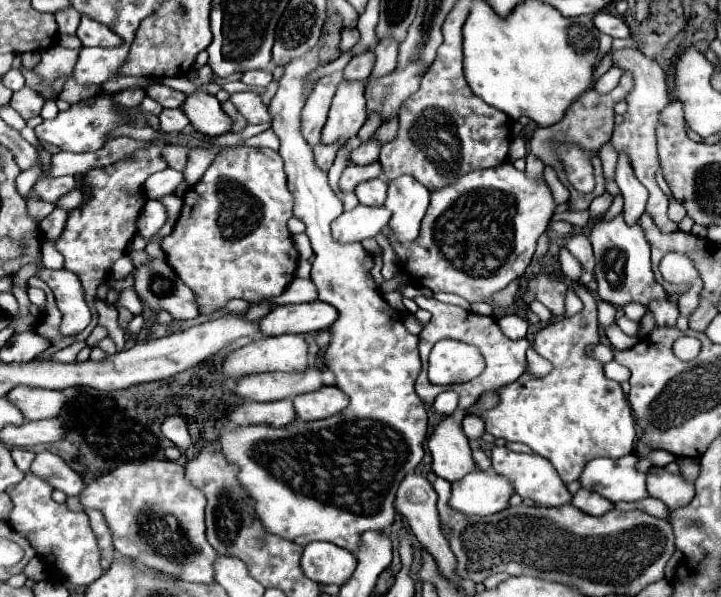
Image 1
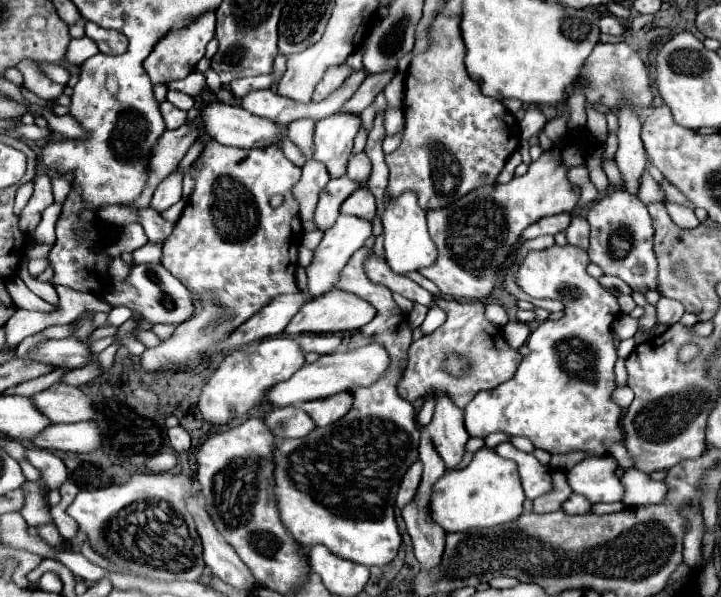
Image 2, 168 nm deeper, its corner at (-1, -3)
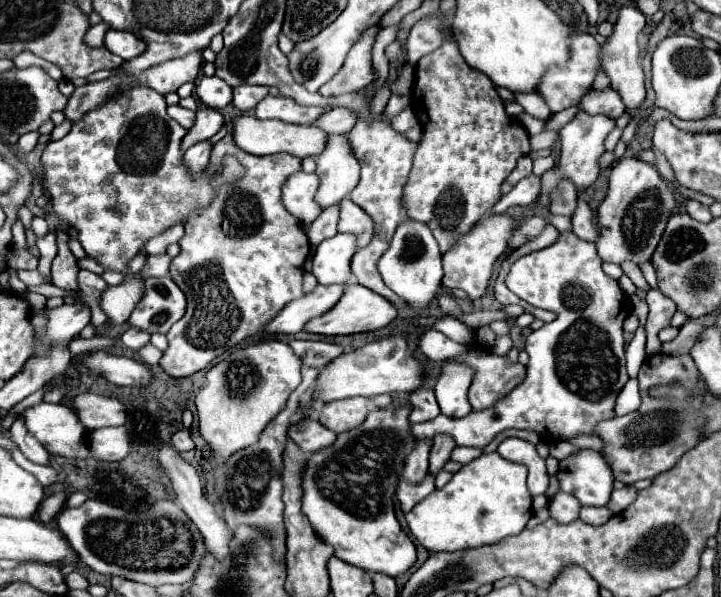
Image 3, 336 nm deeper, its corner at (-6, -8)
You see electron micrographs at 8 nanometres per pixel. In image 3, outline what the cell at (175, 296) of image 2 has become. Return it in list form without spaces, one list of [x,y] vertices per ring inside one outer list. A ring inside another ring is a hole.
[[[147,278],[145,296],[129,316],[129,324],[149,334],[167,334],[167,330],[185,314],[185,294],[169,278]]]

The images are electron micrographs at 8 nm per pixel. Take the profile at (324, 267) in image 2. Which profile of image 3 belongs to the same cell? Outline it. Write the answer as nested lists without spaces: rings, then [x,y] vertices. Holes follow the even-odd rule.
[[[337,234],[315,248],[311,274],[319,284],[345,284],[351,278],[351,256],[357,252],[353,234]]]

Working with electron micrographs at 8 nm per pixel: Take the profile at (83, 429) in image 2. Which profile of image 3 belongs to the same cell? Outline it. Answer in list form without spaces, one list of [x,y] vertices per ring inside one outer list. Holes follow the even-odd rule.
[[[125,426],[121,428],[99,428],[89,436],[93,458],[99,460],[123,460],[133,450],[131,434]]]

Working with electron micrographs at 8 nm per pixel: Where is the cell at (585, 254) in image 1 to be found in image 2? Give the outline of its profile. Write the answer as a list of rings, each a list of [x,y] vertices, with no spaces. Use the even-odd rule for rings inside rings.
[[[574,215],[570,227],[566,229],[568,243],[586,251],[588,249],[588,237],[590,237],[590,225],[588,225],[588,221],[584,217]]]

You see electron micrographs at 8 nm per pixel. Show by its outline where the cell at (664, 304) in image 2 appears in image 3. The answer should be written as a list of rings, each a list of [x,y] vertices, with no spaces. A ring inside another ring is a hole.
[[[649,290],[645,296],[647,304],[649,304],[649,316],[647,316],[647,324],[645,324],[646,333],[646,355],[651,357],[660,353],[662,343],[657,338],[657,332],[669,326],[669,320],[673,316],[673,312],[677,310],[677,306],[663,296],[659,290]]]

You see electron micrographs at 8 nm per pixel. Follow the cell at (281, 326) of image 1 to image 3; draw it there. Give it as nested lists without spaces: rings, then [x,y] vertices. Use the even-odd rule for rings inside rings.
[[[349,284],[343,298],[339,300],[339,304],[333,310],[329,310],[327,314],[307,322],[305,330],[315,332],[315,334],[333,334],[333,336],[369,332],[369,330],[385,328],[387,324],[391,324],[395,320],[395,316],[397,316],[397,308],[387,298],[379,296],[377,292],[371,292],[369,288],[363,288],[361,284]]]

